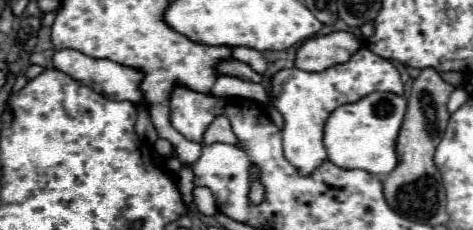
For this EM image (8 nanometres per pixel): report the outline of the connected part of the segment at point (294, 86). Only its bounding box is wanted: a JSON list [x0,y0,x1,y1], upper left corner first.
[271,48,403,174]

